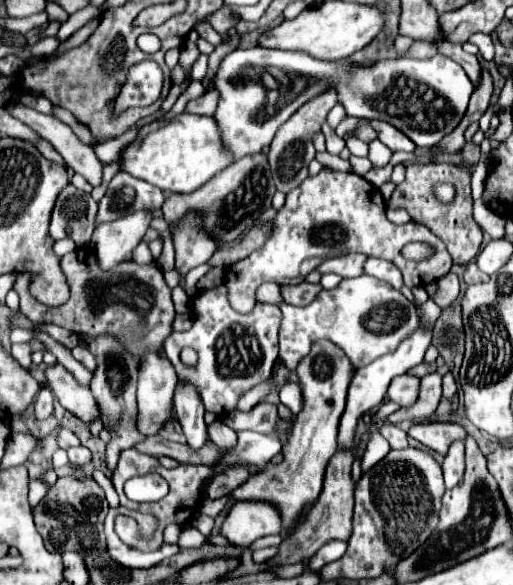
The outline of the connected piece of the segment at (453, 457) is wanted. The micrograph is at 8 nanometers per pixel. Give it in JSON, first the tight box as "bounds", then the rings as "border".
{"bounds":[443,441,465,489],"border":[[[455,441],[451,443],[445,461],[443,461],[443,475],[445,475],[445,487],[453,489],[461,479],[465,471],[465,459],[463,459],[463,443]]]}

